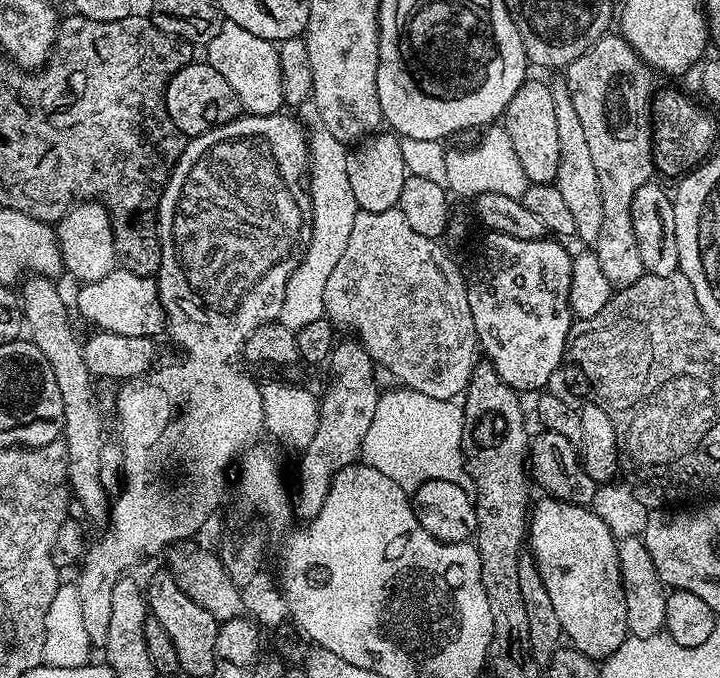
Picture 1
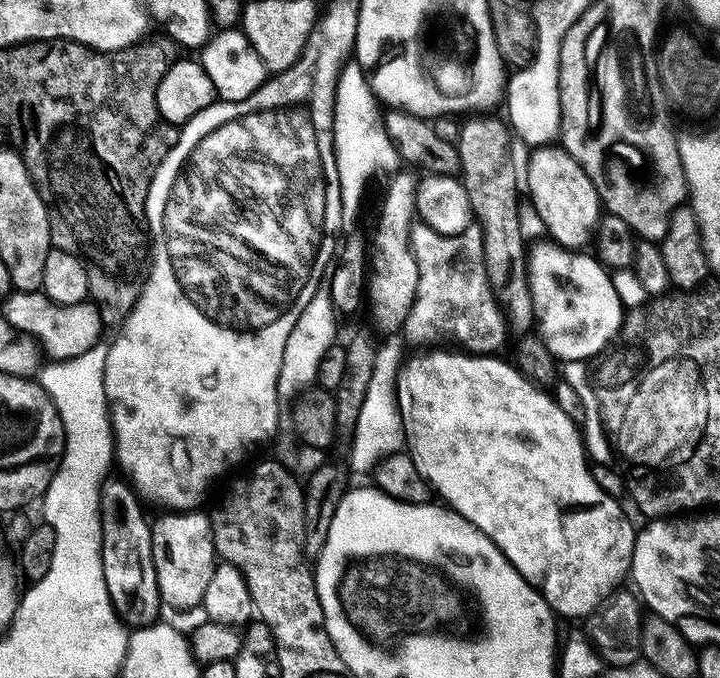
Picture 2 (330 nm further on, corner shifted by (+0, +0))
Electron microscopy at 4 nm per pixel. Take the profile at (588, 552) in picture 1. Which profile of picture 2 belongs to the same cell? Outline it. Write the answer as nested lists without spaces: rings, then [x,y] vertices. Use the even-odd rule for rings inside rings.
[[[464,350],[458,351],[460,352],[420,352],[417,356],[410,357],[408,361],[405,359],[399,365],[394,376],[394,387],[404,427],[406,451],[412,457],[414,466],[418,466],[418,474],[422,474],[422,478],[433,493],[447,507],[462,514],[462,518],[478,526],[482,534],[489,536],[494,546],[498,546],[498,550],[502,550],[504,557],[526,578],[526,582],[533,584],[543,594],[557,617],[587,618],[623,585],[620,583],[629,575],[637,529],[632,528],[632,520],[624,513],[624,508],[620,505],[621,501],[615,496],[606,494],[606,490],[602,490],[602,486],[598,486],[598,482],[593,478],[581,429],[577,421],[573,420],[566,410],[562,410],[554,395],[544,393],[540,389],[543,387],[537,381],[525,375],[515,363],[507,364],[506,361],[499,360],[501,358],[499,355],[469,354]]]

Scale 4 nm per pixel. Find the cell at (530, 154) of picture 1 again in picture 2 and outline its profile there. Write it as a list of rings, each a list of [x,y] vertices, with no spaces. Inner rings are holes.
[[[536,146],[531,152],[532,157],[528,160],[528,196],[532,199],[532,208],[536,211],[537,218],[544,223],[545,230],[549,232],[545,233],[564,248],[583,249],[584,243],[593,239],[602,215],[600,196],[596,193],[594,182],[590,182],[584,167],[563,146]]]

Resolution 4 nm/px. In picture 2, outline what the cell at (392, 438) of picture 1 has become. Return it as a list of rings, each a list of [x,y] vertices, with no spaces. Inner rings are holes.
[[[388,336],[385,340],[379,341],[374,358],[374,374],[370,378],[370,387],[366,389],[366,402],[362,402],[362,414],[358,414],[356,427],[350,432],[350,436],[352,436],[352,468],[356,472],[371,473],[381,457],[389,456],[391,452],[399,452],[405,447],[404,427],[394,387],[394,373],[397,371],[398,361],[401,359],[401,337],[397,336]]]

